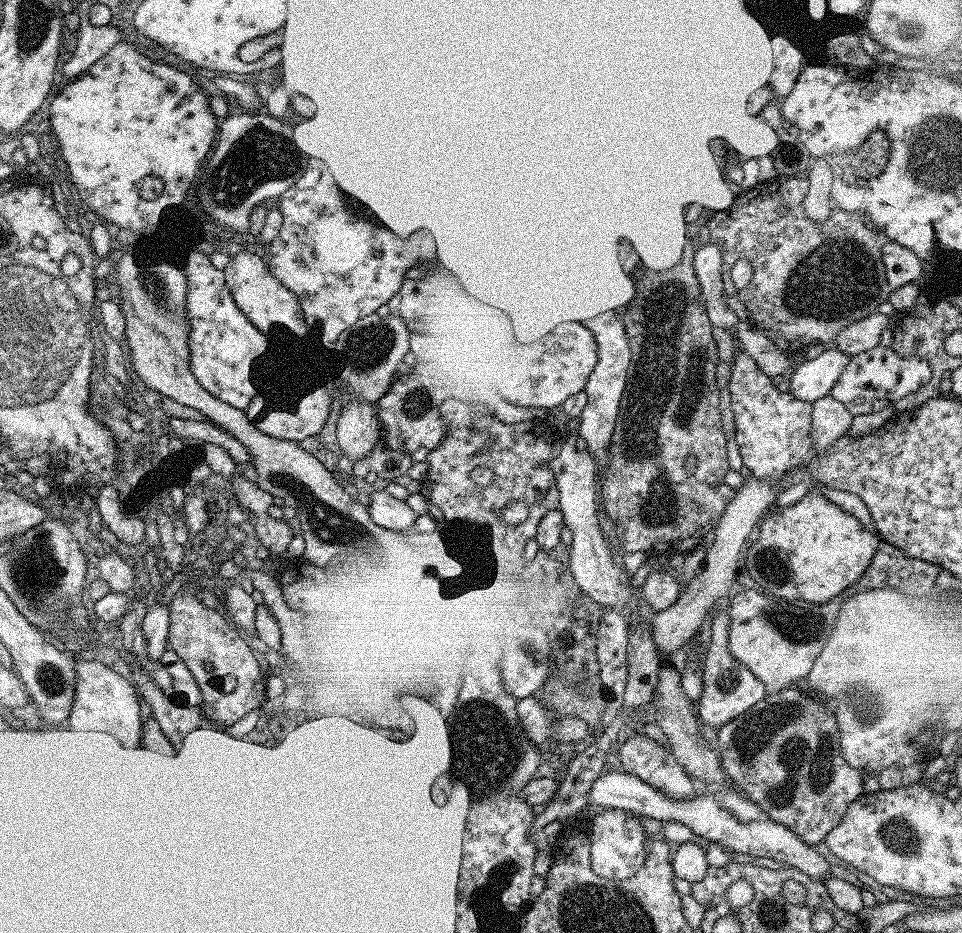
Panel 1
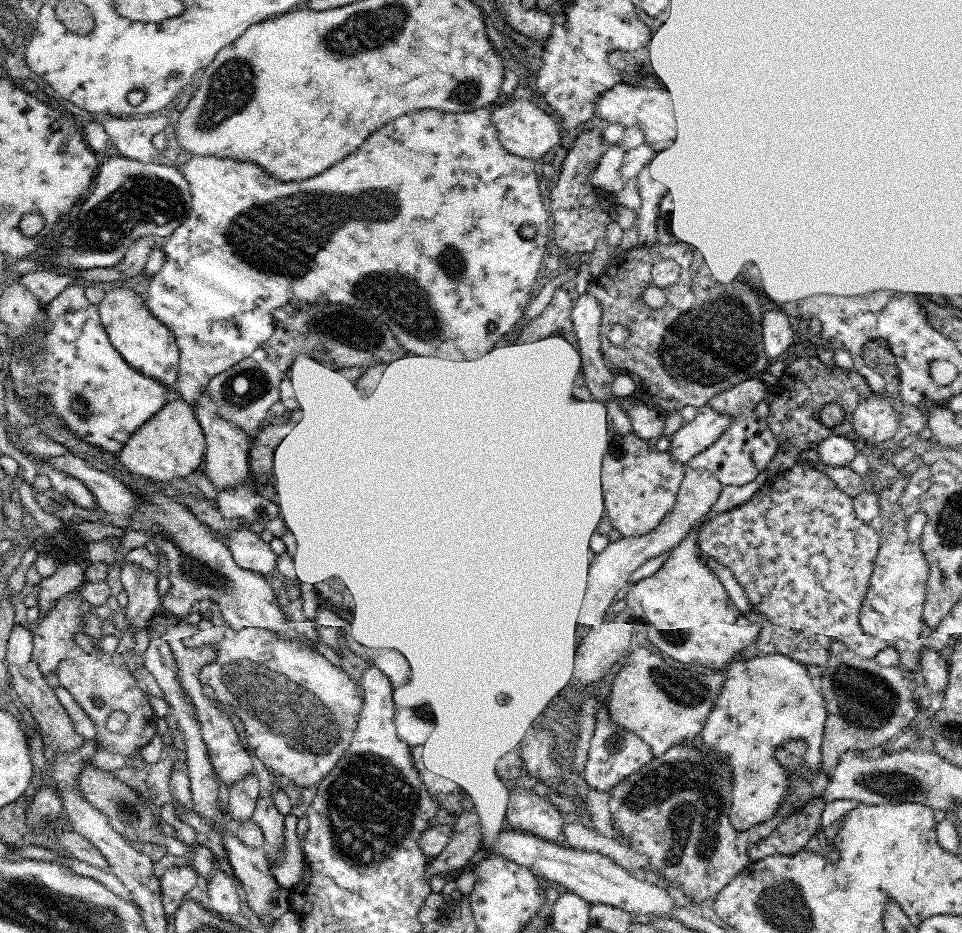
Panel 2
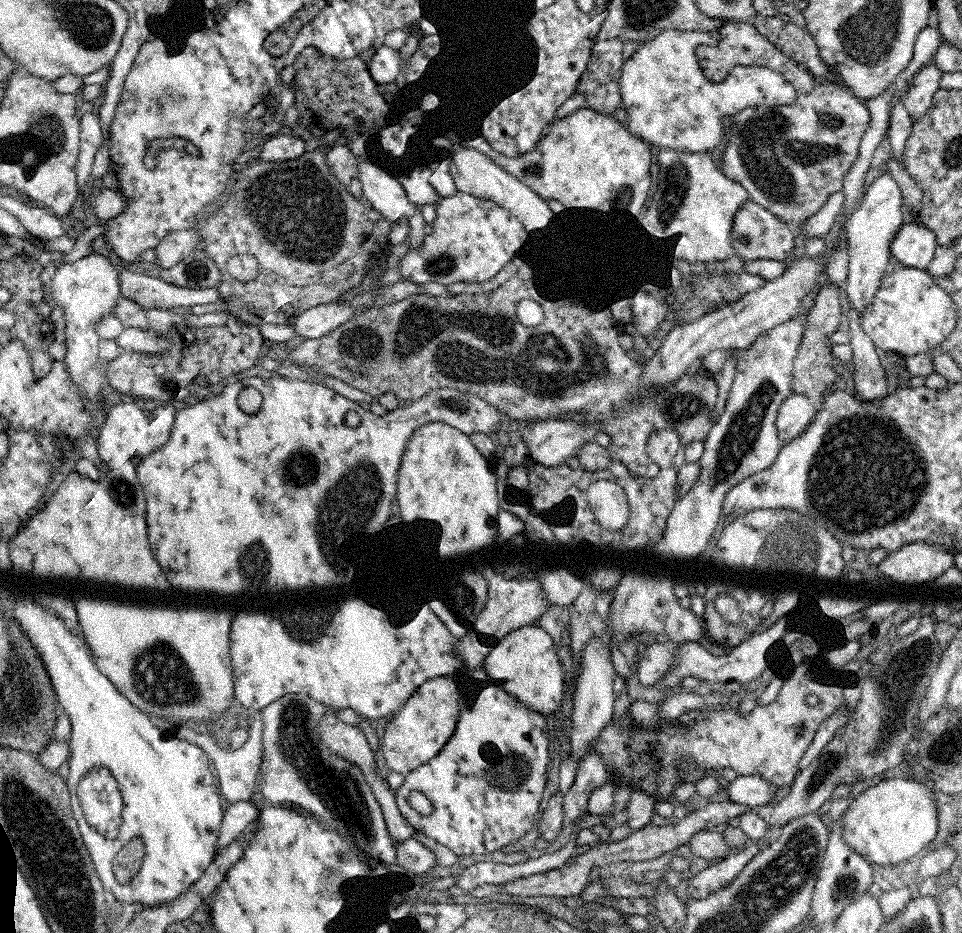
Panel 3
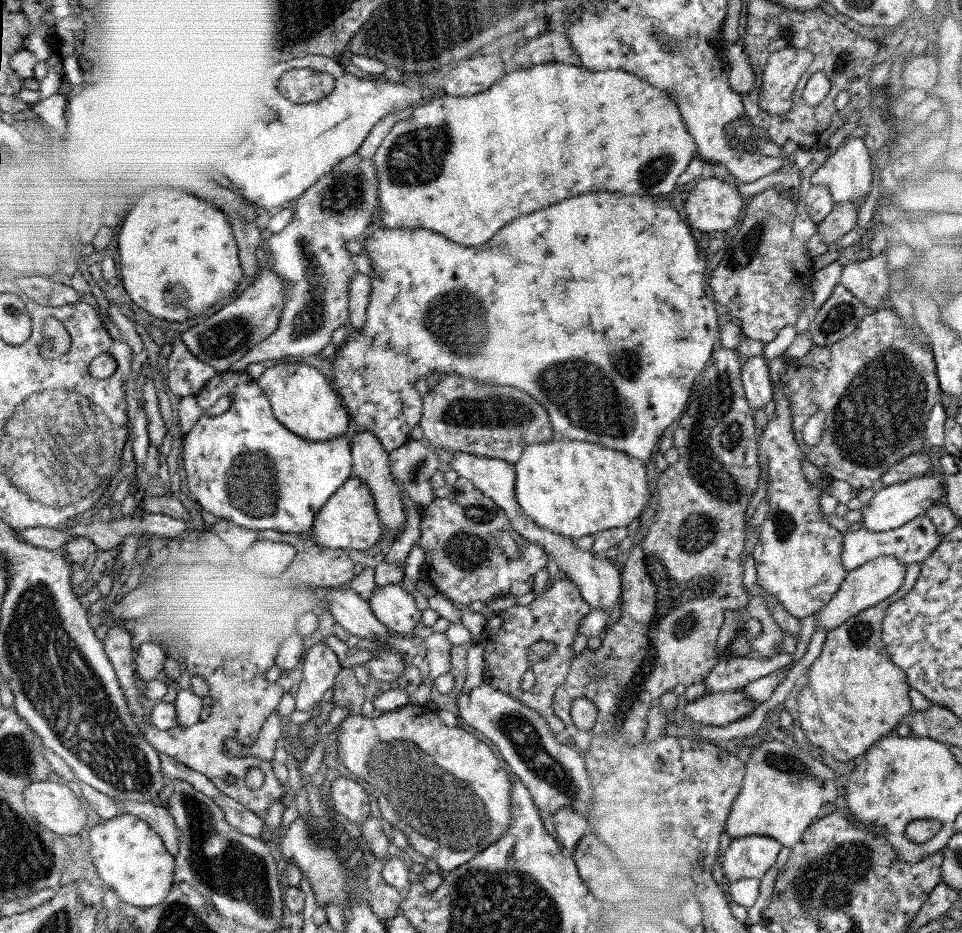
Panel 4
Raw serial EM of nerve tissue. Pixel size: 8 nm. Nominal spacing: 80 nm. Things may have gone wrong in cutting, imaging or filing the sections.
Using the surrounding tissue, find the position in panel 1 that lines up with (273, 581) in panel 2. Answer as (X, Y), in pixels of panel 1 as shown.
(409, 533)

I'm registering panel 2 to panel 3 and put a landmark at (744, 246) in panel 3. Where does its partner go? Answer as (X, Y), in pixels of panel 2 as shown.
(606, 744)

